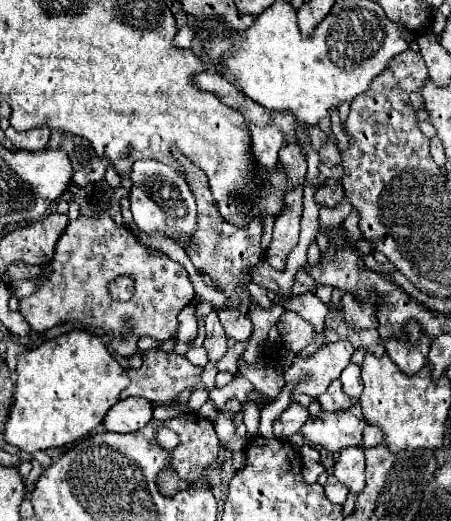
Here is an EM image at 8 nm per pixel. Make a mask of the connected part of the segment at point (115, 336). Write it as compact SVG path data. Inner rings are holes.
M80 216L70 222L56 244L50 266L54 270L52 276L36 290L36 294L20 300L18 310L32 330L46 332L66 322L80 322L92 330L102 328L104 334L112 334L108 342L110 350L126 358L138 352L136 342L142 336L150 336L158 342L174 340L178 332L176 316L194 298L192 282L182 264L164 254L150 254L126 226L116 226L110 216ZM122 274L128 274L134 280L134 294L128 302L116 302L108 294L108 284ZM126 316L132 318L132 334L122 340L120 330Z

